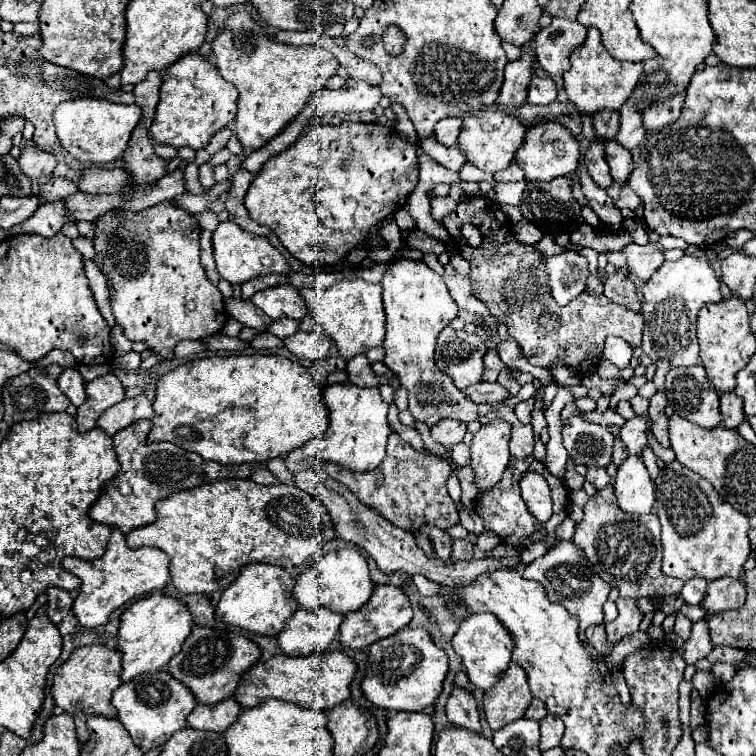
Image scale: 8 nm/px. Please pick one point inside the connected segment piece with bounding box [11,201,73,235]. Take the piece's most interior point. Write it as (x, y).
(50, 217)

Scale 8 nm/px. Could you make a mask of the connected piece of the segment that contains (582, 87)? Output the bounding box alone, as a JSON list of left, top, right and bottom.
[563,27,643,113]

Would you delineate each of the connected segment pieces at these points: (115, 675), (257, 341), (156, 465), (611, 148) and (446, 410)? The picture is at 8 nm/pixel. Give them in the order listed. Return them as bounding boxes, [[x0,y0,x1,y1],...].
[[51,645,121,745],[249,333,283,349],[89,421,255,533],[605,139,635,183],[383,259,477,427]]

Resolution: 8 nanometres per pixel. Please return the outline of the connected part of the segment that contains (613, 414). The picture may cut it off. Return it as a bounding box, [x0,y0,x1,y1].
[581,409,625,427]

